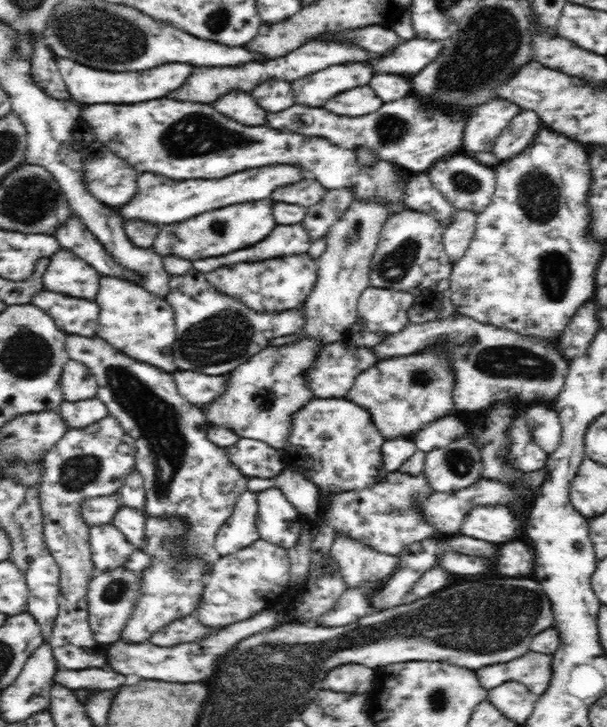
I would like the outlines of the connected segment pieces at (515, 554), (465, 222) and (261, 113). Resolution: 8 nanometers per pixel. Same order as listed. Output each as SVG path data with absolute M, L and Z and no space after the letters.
M520 540L504 544L500 548L500 556L502 558L498 558L498 572L502 572L504 576L530 578L534 574L534 554Z
M455 209L451 223L445 228L442 236L446 255L452 264L462 259L468 250L475 231L476 219L477 214L474 211Z
M234 89L217 98L213 103L213 107L245 126L266 126L267 110L264 110L257 104L256 99L244 91L238 92Z

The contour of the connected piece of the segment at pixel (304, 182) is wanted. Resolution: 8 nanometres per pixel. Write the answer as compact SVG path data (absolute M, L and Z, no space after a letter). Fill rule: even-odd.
M308 177L302 178L296 184L288 184L288 186L282 186L282 188L274 190L270 200L308 208L318 204L324 194L326 194L326 190L317 181Z

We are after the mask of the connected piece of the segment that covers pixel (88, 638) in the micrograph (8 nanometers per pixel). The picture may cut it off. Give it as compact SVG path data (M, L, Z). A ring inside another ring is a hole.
M108 415L84 428L70 428L43 458L40 511L44 521L44 540L60 567L59 612L48 640L58 668L86 670L108 668L108 646L100 646L89 624L87 588L97 570L91 559L89 531L80 514L86 498L118 493L123 478L135 468L135 440L122 425Z

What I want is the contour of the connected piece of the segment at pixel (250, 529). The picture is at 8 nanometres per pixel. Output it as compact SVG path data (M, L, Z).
M247 490L238 497L230 518L214 536L214 546L220 556L237 553L259 539L256 526L257 506L255 492Z

